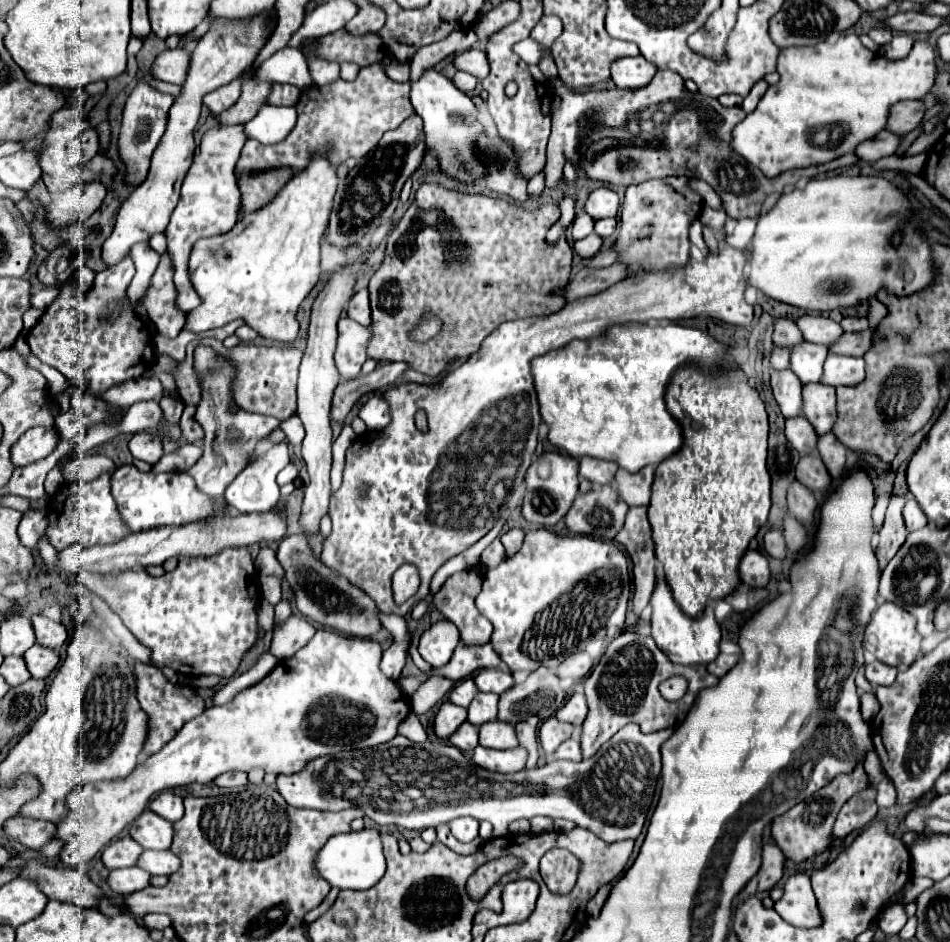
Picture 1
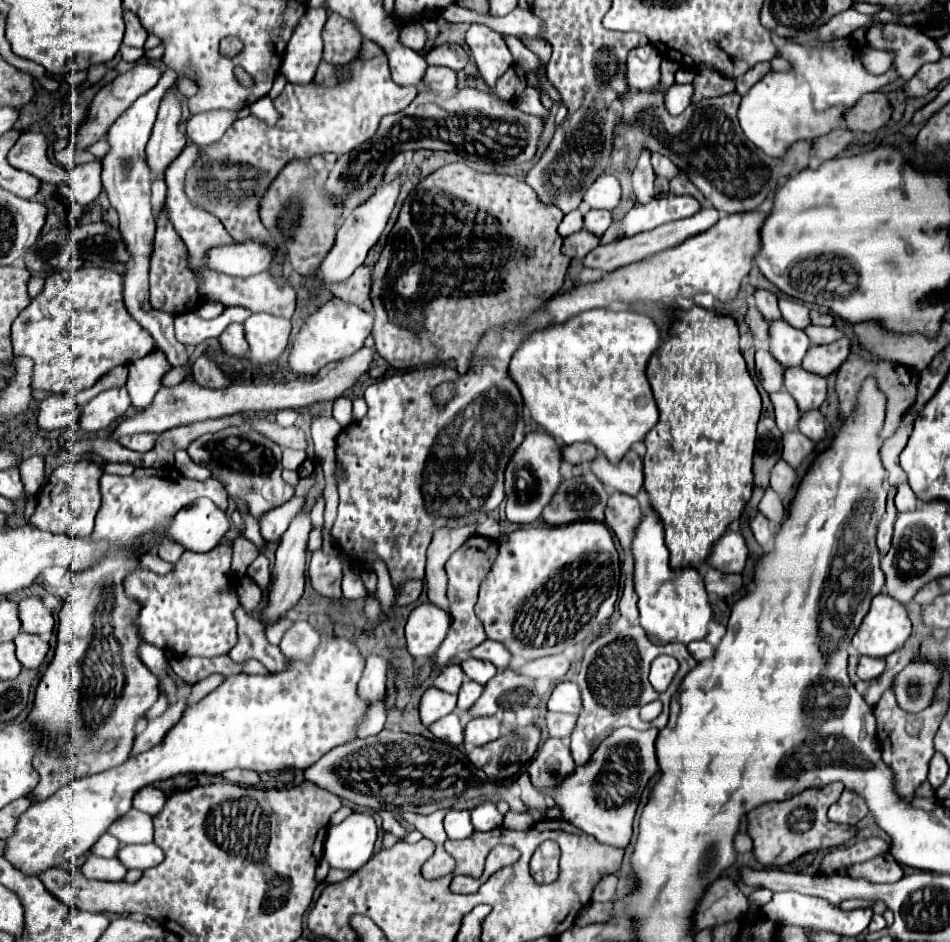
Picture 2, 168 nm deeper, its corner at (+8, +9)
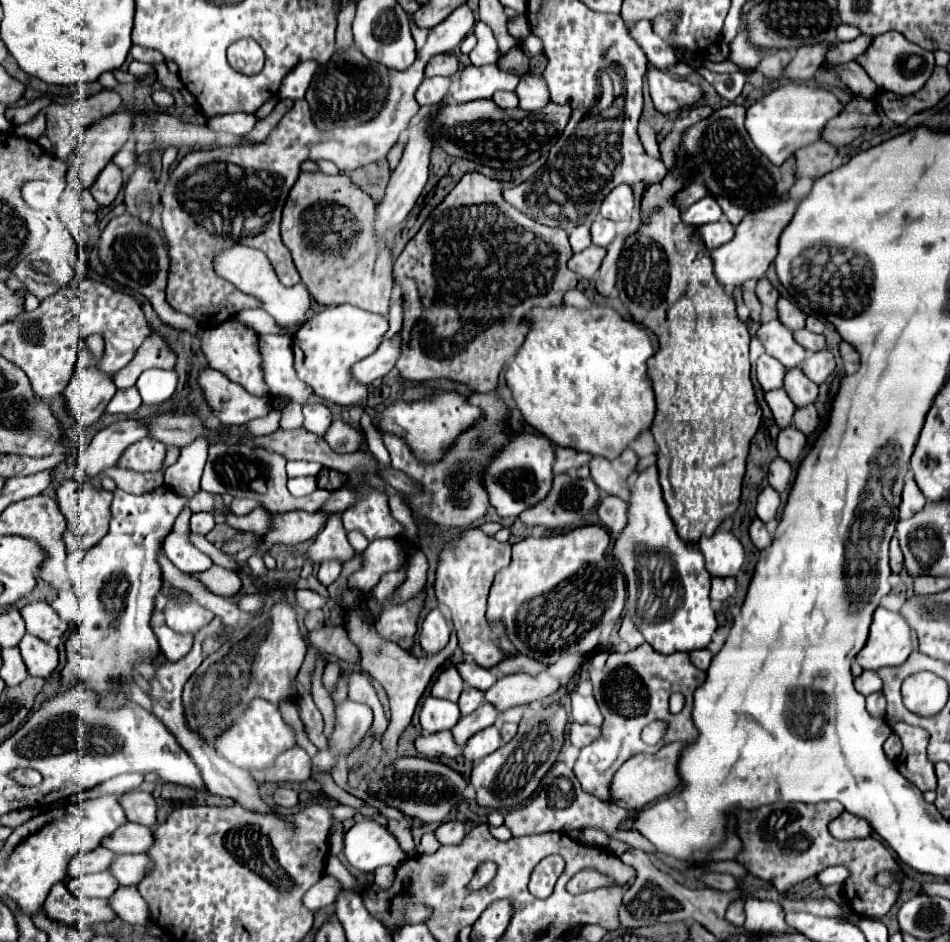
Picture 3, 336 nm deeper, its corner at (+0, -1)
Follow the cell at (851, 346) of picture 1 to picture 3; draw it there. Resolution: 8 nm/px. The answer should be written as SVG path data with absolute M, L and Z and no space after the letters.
M807 329L795 331L793 337L795 337L795 341L797 341L799 345L803 345L809 353L823 351L823 349L827 347L827 343L825 343L825 335L817 335L817 333L811 333L811 331L807 331Z

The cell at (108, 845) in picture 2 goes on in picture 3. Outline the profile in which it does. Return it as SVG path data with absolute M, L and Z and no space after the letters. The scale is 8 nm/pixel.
M97 847L95 851L89 851L89 853L79 853L69 863L69 875L81 877L81 875L87 875L87 873L107 871L111 867L113 859L115 859L115 853L107 851L105 847Z

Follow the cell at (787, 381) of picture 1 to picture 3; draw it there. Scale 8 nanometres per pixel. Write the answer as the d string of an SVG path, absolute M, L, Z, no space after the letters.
M763 353L759 359L757 359L757 381L761 383L763 391L775 391L775 389L781 389L783 387L783 377L785 377L785 367L769 357L767 353Z

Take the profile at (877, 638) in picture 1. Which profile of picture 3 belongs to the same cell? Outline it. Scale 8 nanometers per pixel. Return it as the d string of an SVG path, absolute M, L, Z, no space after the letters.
M879 607L873 615L869 639L857 655L863 669L879 669L887 665L901 665L915 649L915 637L901 613Z

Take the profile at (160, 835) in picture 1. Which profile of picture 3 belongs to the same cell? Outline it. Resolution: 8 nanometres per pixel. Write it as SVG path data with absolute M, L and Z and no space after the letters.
M125 823L107 839L103 839L101 845L121 855L121 853L147 853L153 843L155 843L155 837L149 827L139 823Z

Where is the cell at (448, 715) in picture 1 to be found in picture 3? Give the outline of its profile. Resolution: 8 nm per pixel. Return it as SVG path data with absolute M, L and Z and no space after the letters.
M427 697L421 707L421 727L427 733L453 729L459 719L461 719L459 705L445 699Z

